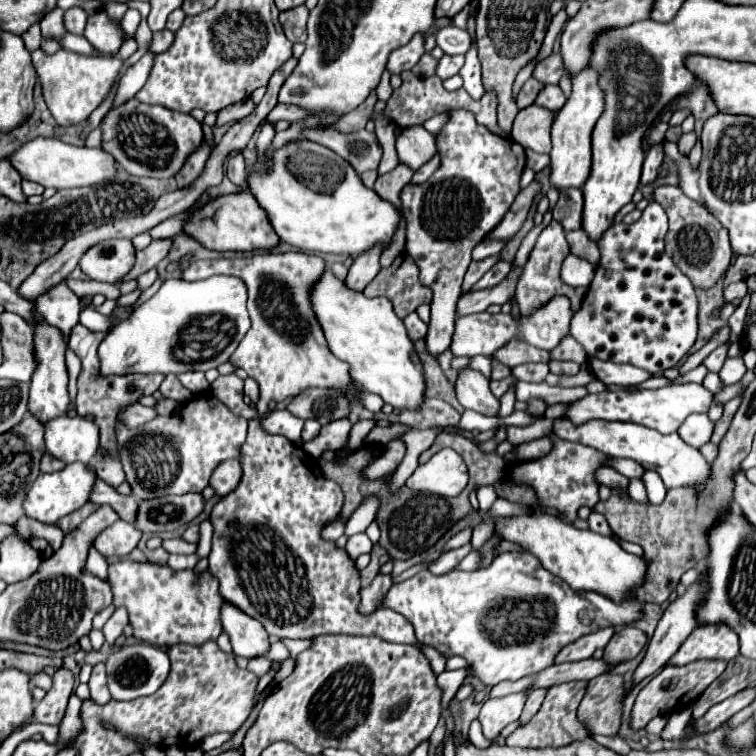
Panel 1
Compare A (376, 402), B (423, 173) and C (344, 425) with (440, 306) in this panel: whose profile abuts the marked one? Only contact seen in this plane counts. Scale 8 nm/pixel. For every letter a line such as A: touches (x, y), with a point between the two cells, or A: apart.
A: apart
B: touches (431, 175)
C: apart

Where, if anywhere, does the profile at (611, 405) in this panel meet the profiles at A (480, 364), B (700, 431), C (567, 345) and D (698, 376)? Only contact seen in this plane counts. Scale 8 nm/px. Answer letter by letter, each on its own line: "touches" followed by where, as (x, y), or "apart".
A: apart
B: touches (687, 417)
C: apart
D: touches (685, 382)

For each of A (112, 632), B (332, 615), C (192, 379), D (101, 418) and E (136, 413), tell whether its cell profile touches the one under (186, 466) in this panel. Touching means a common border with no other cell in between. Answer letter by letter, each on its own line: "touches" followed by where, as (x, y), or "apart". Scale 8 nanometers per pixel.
A: apart
B: touches (245, 440)
C: touches (201, 391)
D: touches (115, 437)
E: touches (137, 425)

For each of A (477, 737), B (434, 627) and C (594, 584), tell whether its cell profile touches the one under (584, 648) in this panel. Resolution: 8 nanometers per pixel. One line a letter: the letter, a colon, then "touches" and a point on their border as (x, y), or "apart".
A: apart
B: touches (579, 638)
C: apart

